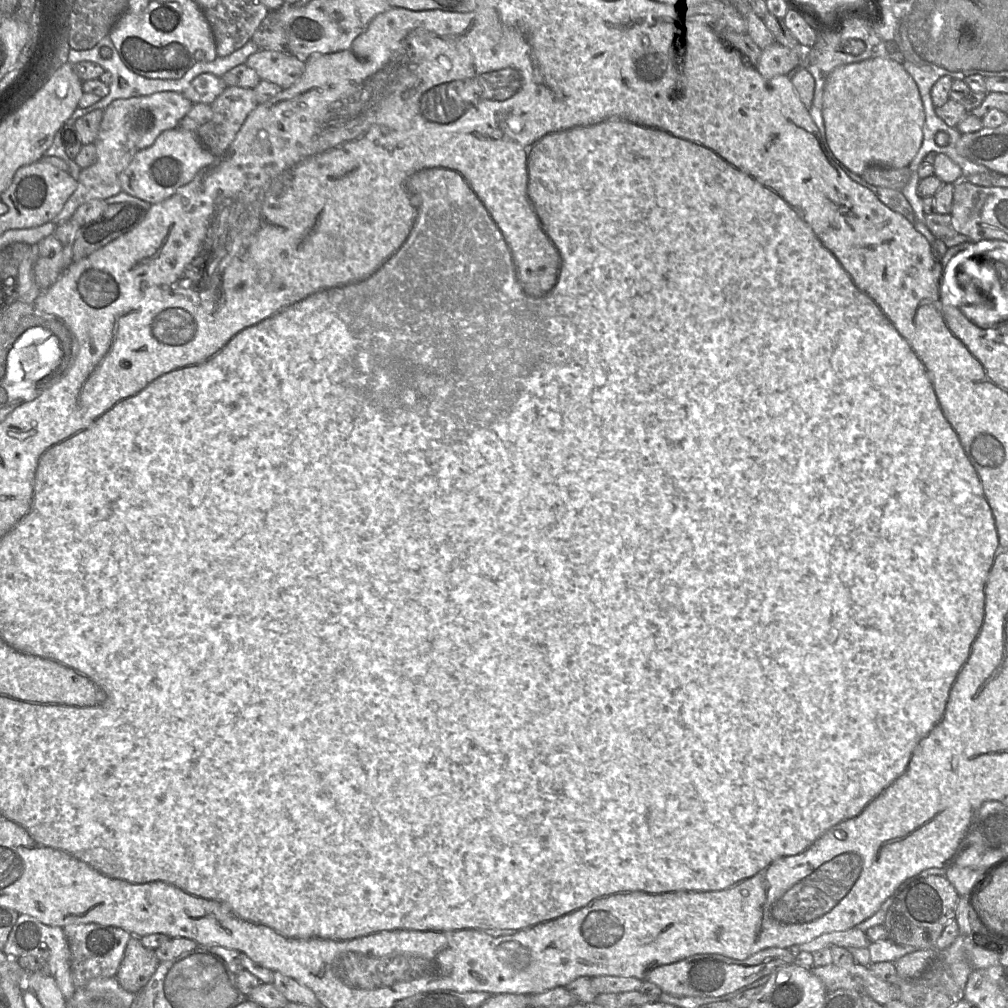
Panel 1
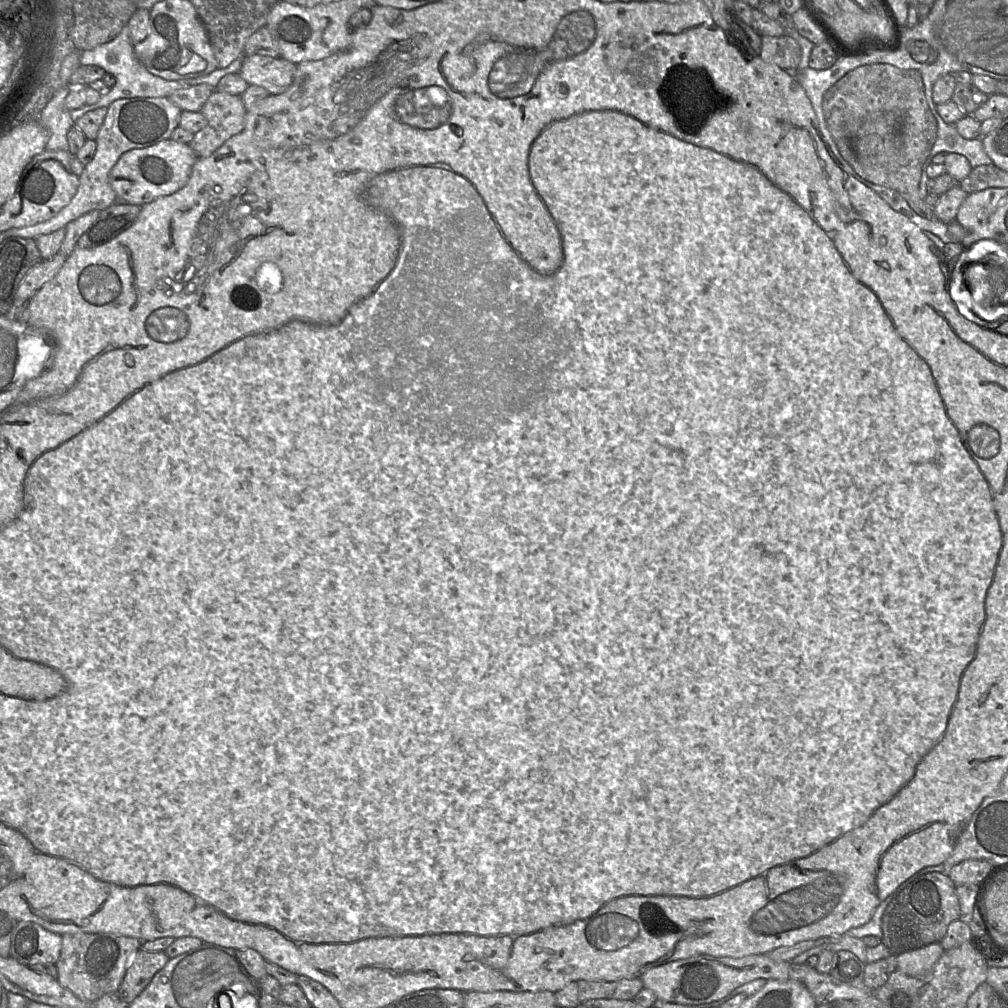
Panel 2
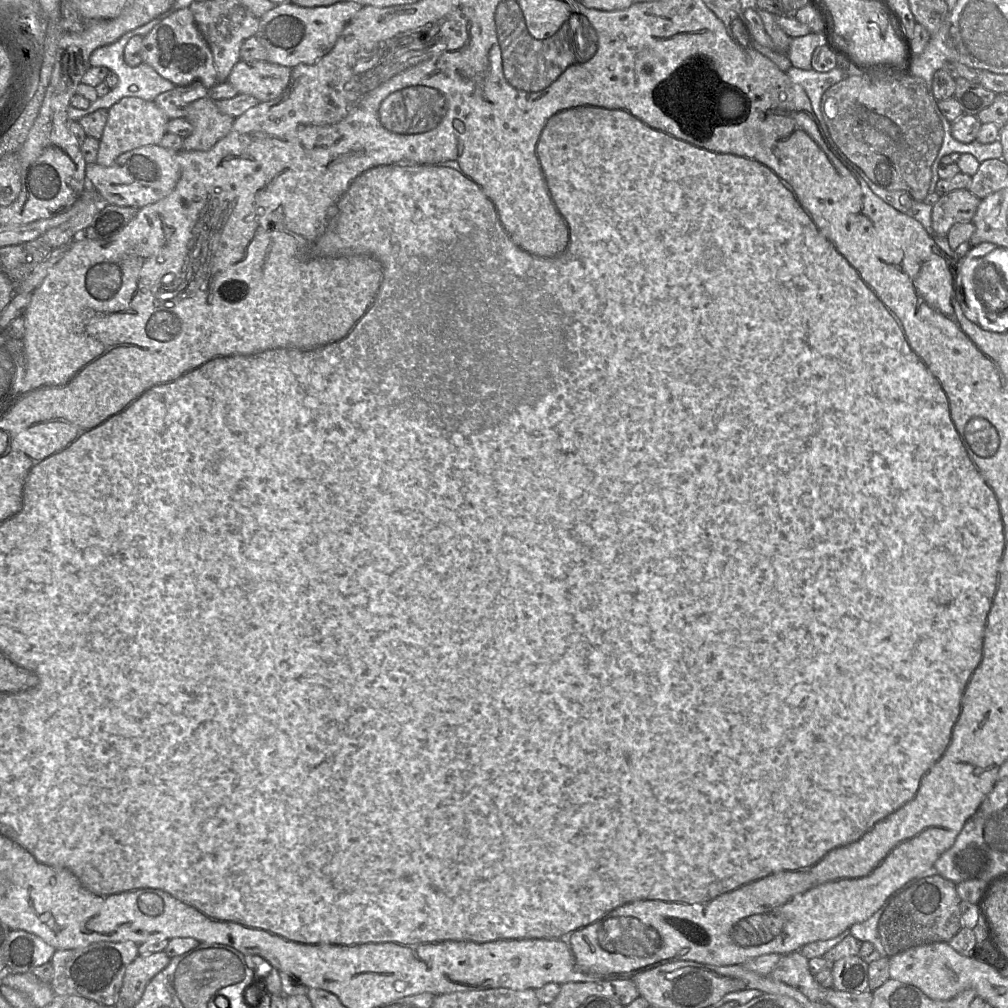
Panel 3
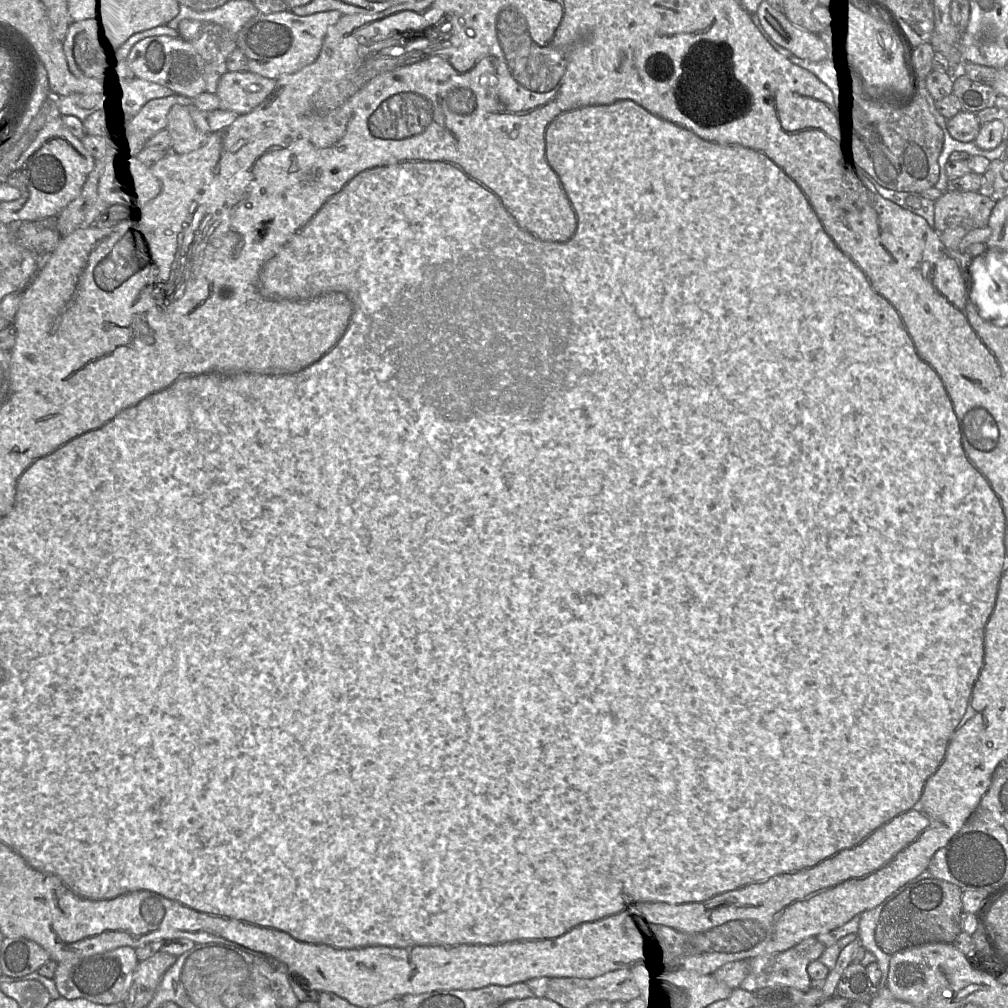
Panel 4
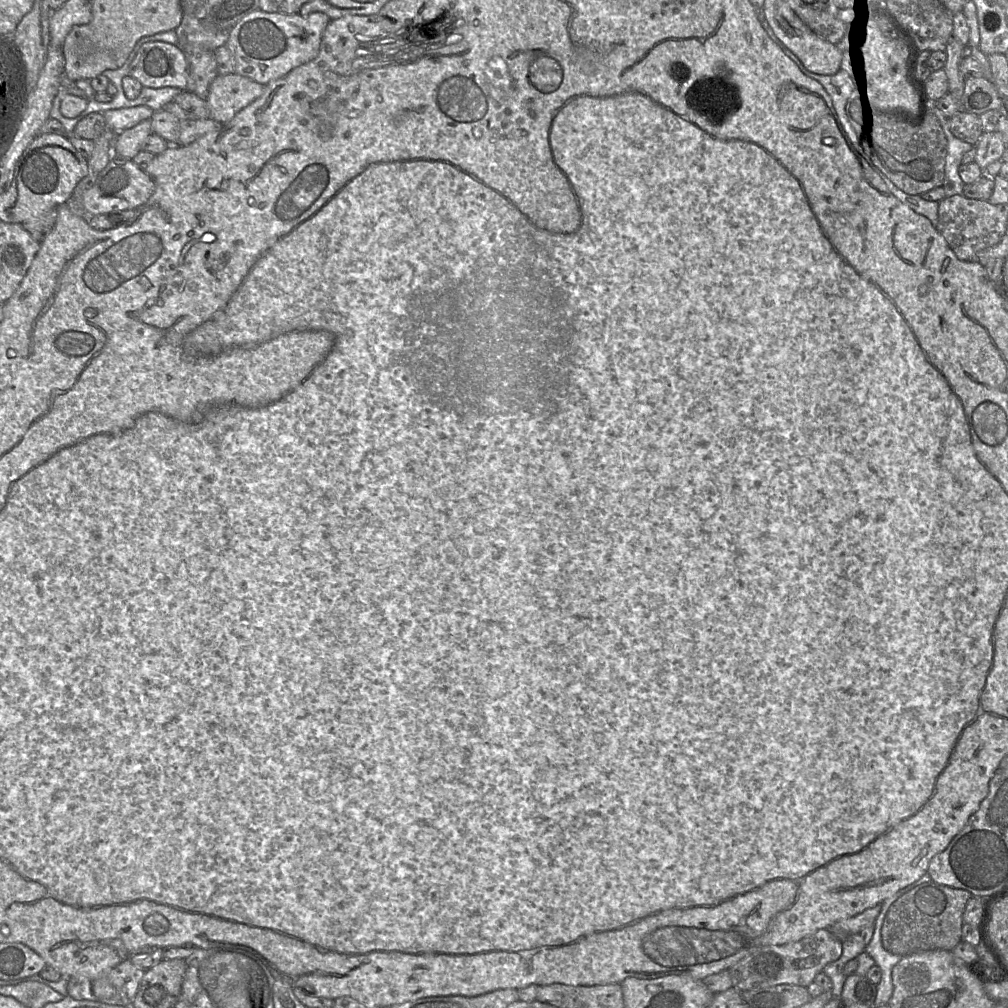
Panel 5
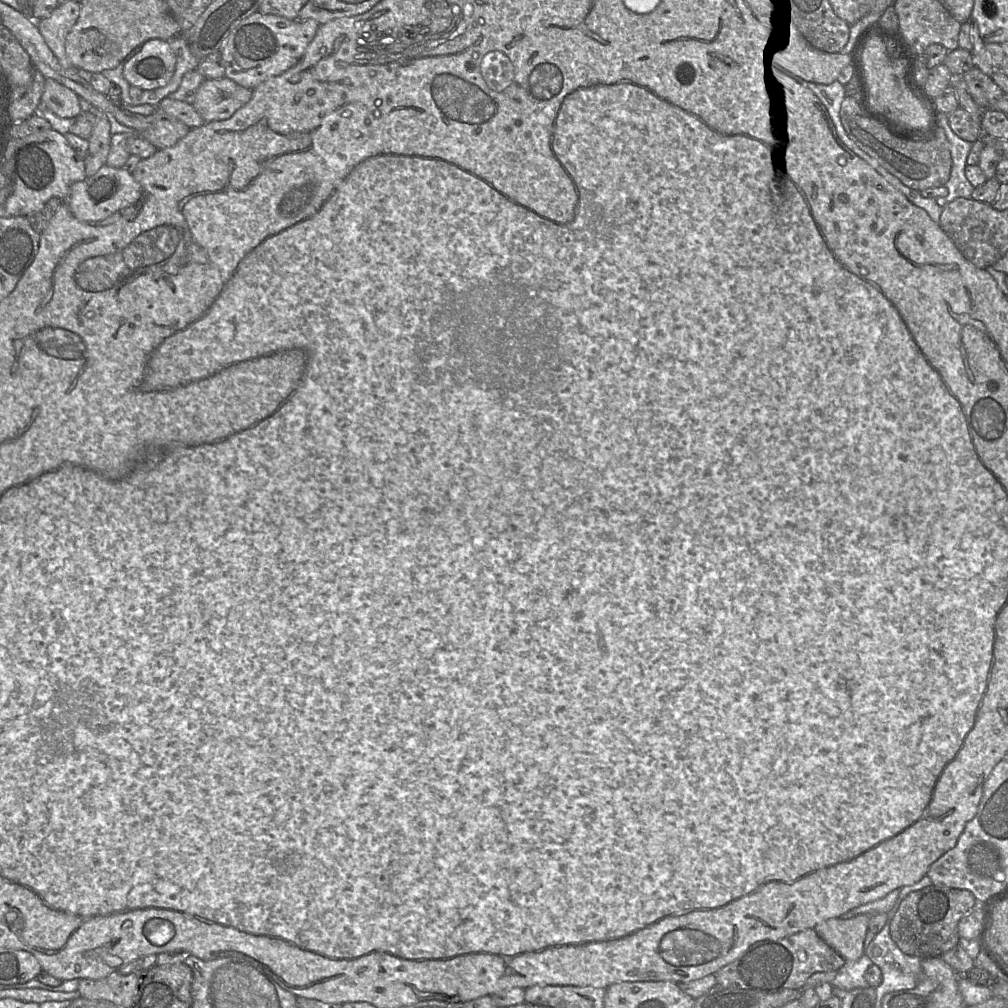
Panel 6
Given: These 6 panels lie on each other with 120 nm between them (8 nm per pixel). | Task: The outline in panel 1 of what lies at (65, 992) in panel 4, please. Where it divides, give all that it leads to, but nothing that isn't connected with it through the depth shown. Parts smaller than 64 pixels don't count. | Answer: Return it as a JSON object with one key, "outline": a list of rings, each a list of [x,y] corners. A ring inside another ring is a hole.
{"outline":[[[97,923],[70,924],[63,931],[71,952],[71,979],[76,988],[97,978],[116,977],[131,934],[119,927]]]}

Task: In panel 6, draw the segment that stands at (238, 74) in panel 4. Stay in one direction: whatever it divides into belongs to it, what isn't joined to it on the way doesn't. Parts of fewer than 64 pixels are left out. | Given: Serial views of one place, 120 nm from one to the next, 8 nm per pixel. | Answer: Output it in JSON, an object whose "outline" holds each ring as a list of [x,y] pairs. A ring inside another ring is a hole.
{"outline":[[[226,76],[205,79],[192,105],[205,122],[226,120],[247,104],[252,95],[253,89],[243,87]]]}

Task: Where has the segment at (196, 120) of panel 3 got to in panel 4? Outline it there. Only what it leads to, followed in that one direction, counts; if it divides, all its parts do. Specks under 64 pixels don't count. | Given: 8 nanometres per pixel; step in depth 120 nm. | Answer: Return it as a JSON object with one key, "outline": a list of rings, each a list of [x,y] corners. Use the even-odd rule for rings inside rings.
{"outline":[[[174,105],[168,113],[166,129],[172,138],[171,151],[187,153],[202,147],[209,133],[200,130],[190,114],[190,105]]]}

